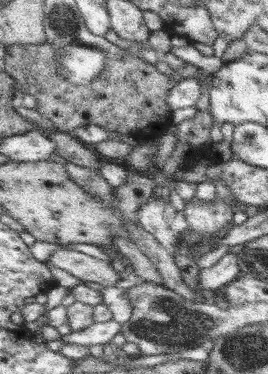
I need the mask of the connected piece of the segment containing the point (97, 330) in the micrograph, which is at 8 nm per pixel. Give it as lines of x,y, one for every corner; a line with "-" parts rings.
112,318
105,322
95,322
95,324
92,324
89,328
85,328
85,330
81,330
81,332
63,335
60,339
53,342
45,342
45,344
47,348
53,350
53,352
61,352
65,343
82,345
84,347
105,345
112,342
117,334
125,330
125,327
120,322

